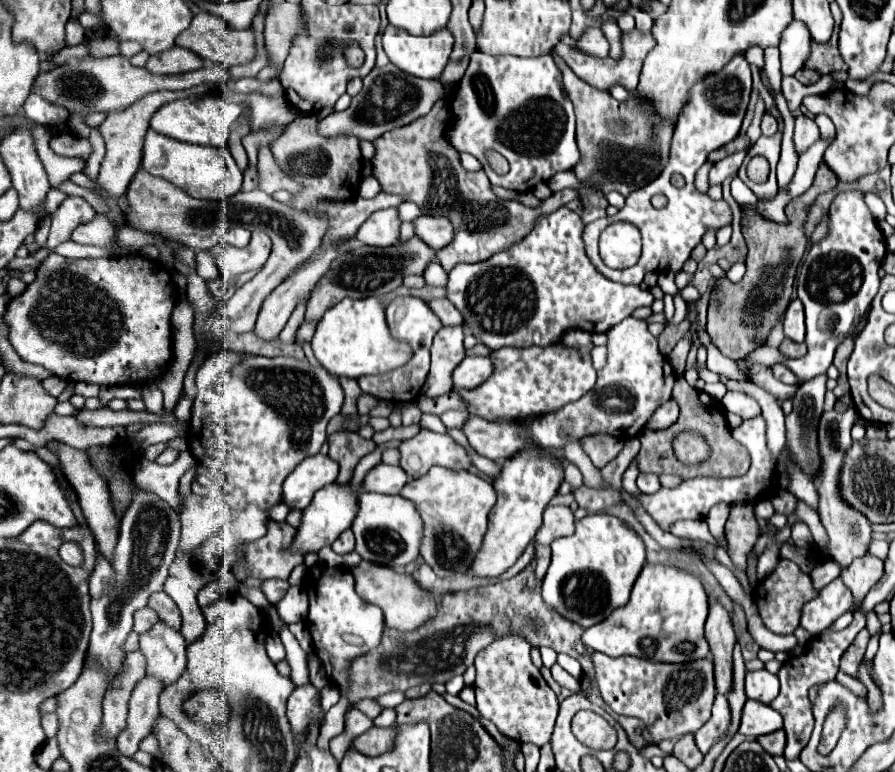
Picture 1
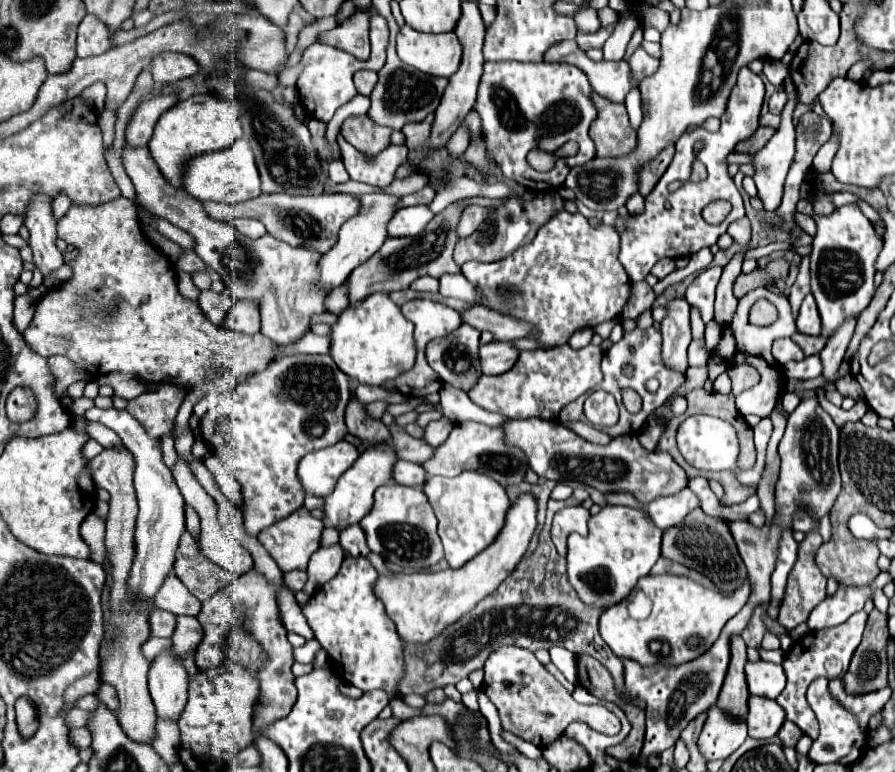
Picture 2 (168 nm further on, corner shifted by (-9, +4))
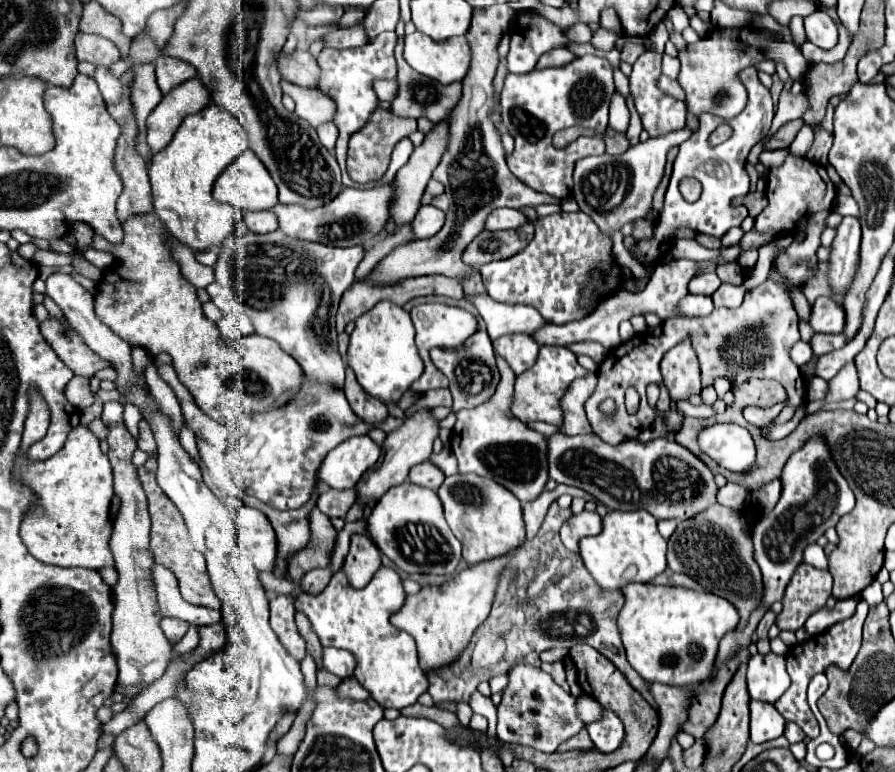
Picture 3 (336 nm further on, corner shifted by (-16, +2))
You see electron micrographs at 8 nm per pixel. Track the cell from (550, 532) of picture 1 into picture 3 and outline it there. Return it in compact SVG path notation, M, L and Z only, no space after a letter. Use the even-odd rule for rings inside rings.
M584 510L580 514L570 516L562 524L560 538L568 550L578 552L578 540L584 536L596 536L596 534L600 534L600 530L602 530L602 518L596 512Z

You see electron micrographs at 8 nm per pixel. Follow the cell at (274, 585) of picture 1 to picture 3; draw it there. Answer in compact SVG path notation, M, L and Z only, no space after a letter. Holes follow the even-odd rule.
M320 568L320 570L310 570L308 574L302 576L300 586L304 592L310 594L318 594L320 590L324 590L324 586L330 582L332 578L332 570L330 568Z

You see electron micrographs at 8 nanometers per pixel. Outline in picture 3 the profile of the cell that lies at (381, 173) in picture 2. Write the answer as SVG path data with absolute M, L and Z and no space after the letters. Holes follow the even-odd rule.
M382 32L378 34L376 40L368 42L366 46L360 48L348 48L348 50L334 50L334 48L324 48L318 56L318 66L320 66L320 78L318 78L318 90L326 94L330 100L336 104L336 114L334 114L334 124L340 130L338 142L336 142L336 158L342 168L342 184L344 186L358 186L358 188L374 188L374 186L386 186L388 182L394 180L396 172L408 162L414 146L409 138L402 139L396 144L394 152L391 154L390 166L388 172L384 174L384 180L380 184L356 184L346 170L346 152L348 152L348 140L354 132L364 126L364 122L370 118L372 110L378 106L378 98L372 90L372 82L376 78L386 78L392 80L396 76L396 60L394 60L394 46L396 46L396 32Z

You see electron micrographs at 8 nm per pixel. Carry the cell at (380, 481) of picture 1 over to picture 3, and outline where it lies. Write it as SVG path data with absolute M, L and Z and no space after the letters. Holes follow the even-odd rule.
M424 462L424 464L416 464L410 474L408 474L408 480L412 484L418 484L418 486L426 486L430 490L438 490L440 484L444 482L444 474L440 468L436 468L432 462Z

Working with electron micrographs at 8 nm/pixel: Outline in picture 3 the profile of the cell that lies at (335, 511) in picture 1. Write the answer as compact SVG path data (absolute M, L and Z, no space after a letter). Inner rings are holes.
M428 410L416 412L408 418L404 418L404 424L400 426L400 430L394 430L386 436L384 444L382 444L382 454L376 462L376 466L368 468L362 478L356 484L356 502L360 502L364 508L374 506L386 490L390 490L392 486L398 486L406 480L408 472L412 466L426 462L432 454L432 442L438 436L438 420L432 418L432 414Z

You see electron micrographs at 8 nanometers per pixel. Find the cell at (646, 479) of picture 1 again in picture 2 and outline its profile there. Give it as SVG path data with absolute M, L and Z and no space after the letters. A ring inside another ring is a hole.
M541 418L511 420L503 426L503 430L505 442L509 446L521 448L527 454L531 470L547 480L581 482L585 486L597 488L601 494L627 492L641 504L649 504L649 500L655 500L657 496L677 494L689 482L687 472L673 460L673 456L669 456L669 452L647 452L639 444L637 436L617 436L607 446L599 446L579 438L561 422L545 422Z

